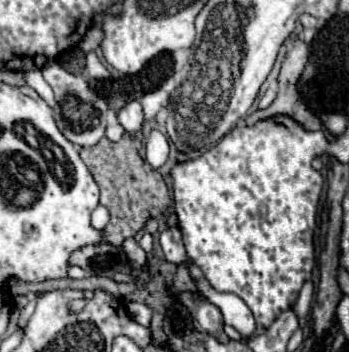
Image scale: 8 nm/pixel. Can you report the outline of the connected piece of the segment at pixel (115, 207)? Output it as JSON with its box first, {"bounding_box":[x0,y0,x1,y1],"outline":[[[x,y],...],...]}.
{"bounding_box":[80,130,170,246],"outline":[[[138,130],[134,134],[124,134],[118,142],[112,142],[104,136],[98,144],[80,150],[80,158],[100,186],[100,206],[108,208],[110,212],[110,224],[102,230],[102,238],[114,246],[120,246],[126,238],[136,236],[136,232],[146,226],[150,216],[156,218],[170,206],[168,188],[162,176],[156,170],[150,170],[140,156],[142,140],[144,134]]]}

